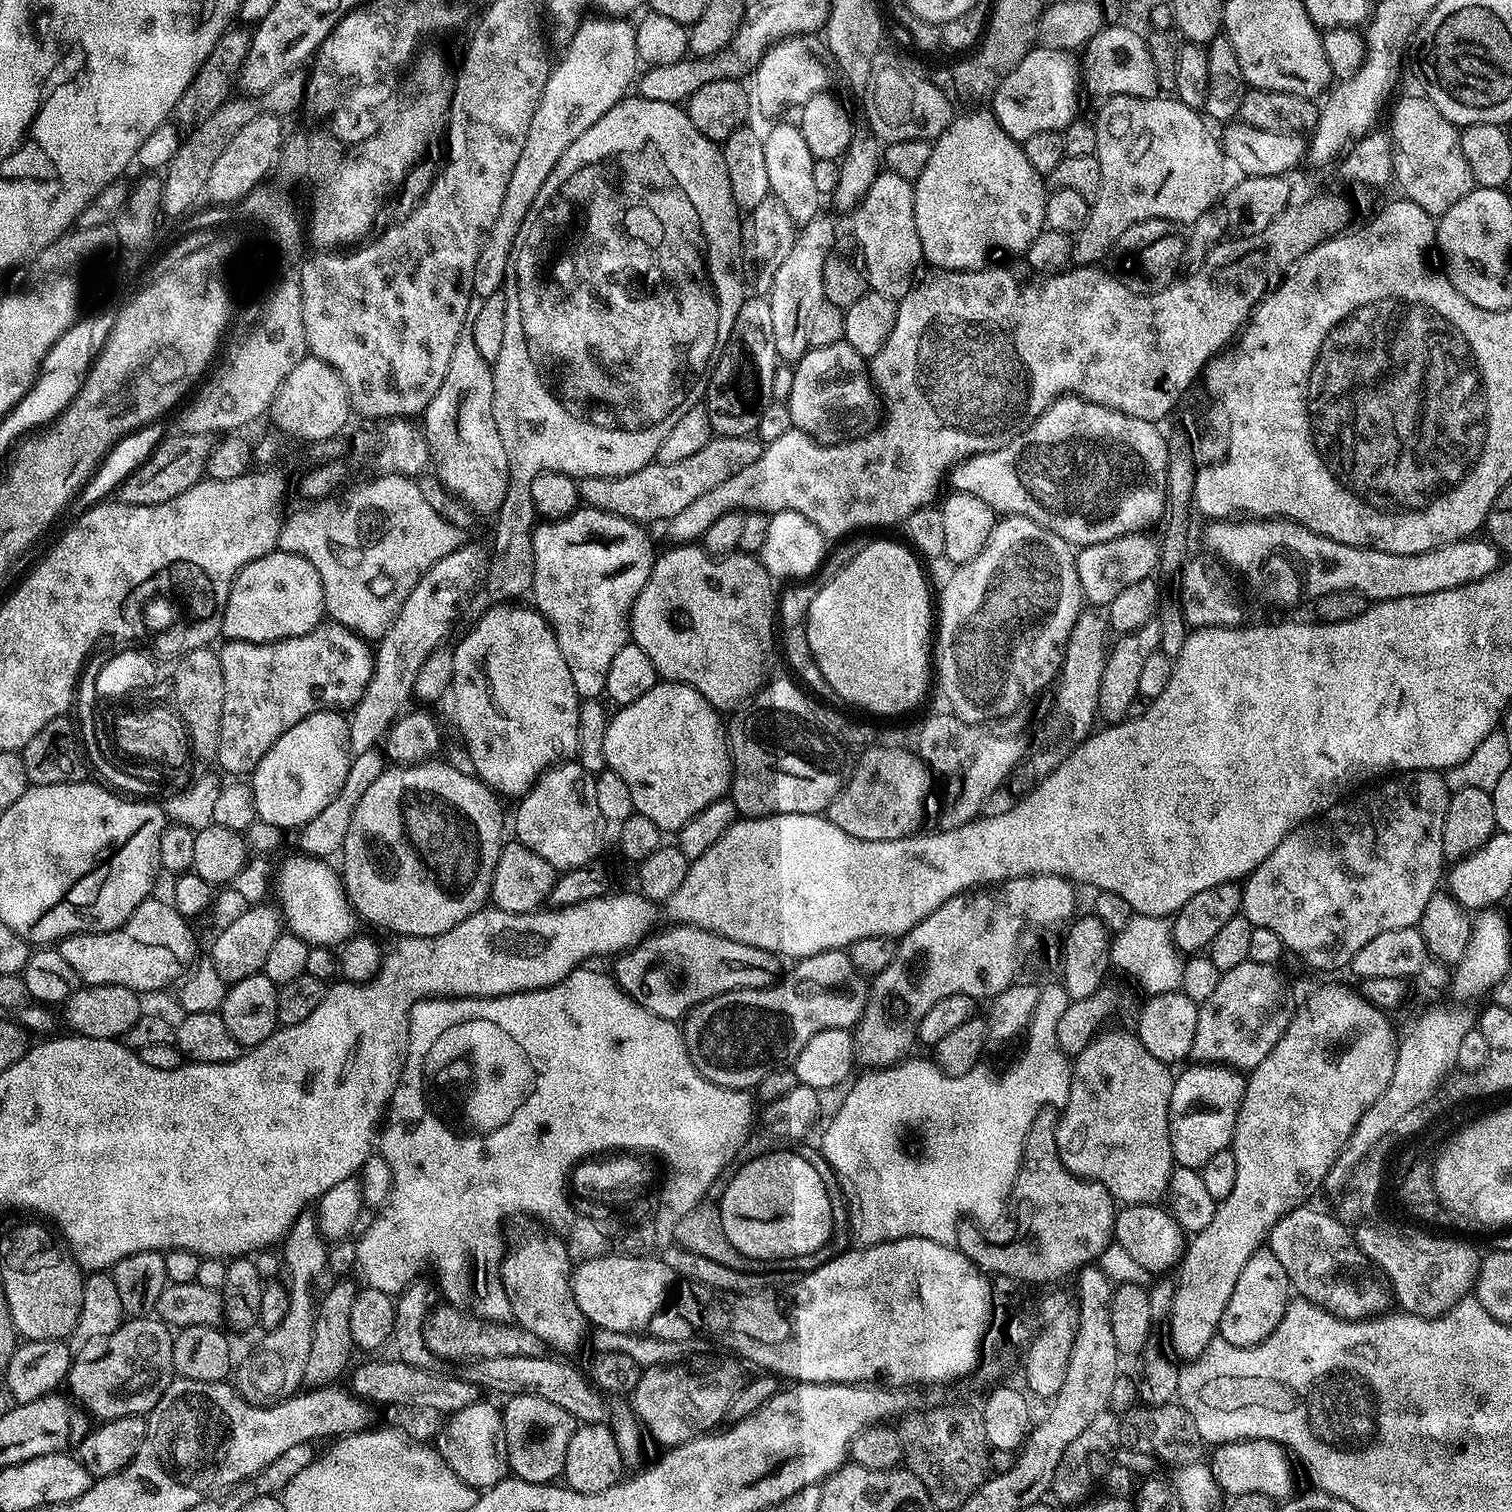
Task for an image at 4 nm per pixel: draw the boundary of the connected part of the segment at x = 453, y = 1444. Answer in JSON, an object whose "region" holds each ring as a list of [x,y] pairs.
{"region":[[[477,1402],[447,1417],[444,1441],[438,1444],[440,1457],[448,1463],[450,1470],[477,1490],[493,1488],[509,1475],[508,1451],[504,1445],[504,1417],[501,1409],[492,1404]]]}

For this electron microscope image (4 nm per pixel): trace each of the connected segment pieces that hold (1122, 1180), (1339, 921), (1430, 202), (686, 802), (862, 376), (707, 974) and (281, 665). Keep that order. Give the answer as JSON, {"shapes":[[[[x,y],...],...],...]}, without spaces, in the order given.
{"shapes":[[[[1104,1030],[1093,1036],[1091,1042],[1086,1046],[1086,1050],[1082,1050],[1082,1054],[1078,1054],[1074,1058],[1070,1094],[1067,1102],[1062,1105],[1062,1111],[1059,1113],[1056,1122],[1056,1145],[1066,1170],[1070,1170],[1081,1180],[1093,1180],[1102,1186],[1106,1186],[1106,1190],[1112,1195],[1112,1199],[1121,1205],[1156,1204],[1159,1201],[1159,1196],[1161,1199],[1167,1191],[1168,1179],[1174,1167],[1172,1147],[1168,1137],[1168,1111],[1170,1110],[1170,1094],[1172,1093],[1174,1076],[1173,1073],[1168,1072],[1171,1072],[1169,1065],[1163,1064],[1158,1058],[1154,1058],[1154,1054],[1150,1054],[1150,1050],[1146,1050],[1146,1046],[1142,1046],[1142,1042],[1135,1031],[1107,1032],[1107,1030]]],[[[1439,771],[1405,772],[1393,775],[1388,779],[1380,782],[1385,782],[1385,784],[1380,784],[1377,788],[1369,787],[1364,790],[1369,790],[1369,792],[1361,791],[1356,794],[1361,794],[1361,796],[1353,795],[1351,798],[1335,804],[1319,818],[1301,824],[1286,838],[1282,838],[1282,842],[1278,842],[1274,854],[1270,854],[1270,858],[1266,858],[1266,862],[1259,864],[1252,871],[1251,876],[1243,881],[1244,907],[1242,914],[1251,922],[1253,928],[1274,930],[1274,934],[1278,934],[1278,938],[1282,938],[1285,949],[1291,955],[1293,952],[1298,959],[1305,960],[1310,967],[1317,968],[1320,972],[1332,972],[1335,968],[1347,969],[1351,965],[1354,954],[1358,954],[1358,950],[1362,950],[1362,946],[1366,946],[1366,942],[1378,938],[1378,934],[1386,934],[1386,930],[1417,927],[1422,918],[1422,910],[1426,910],[1426,902],[1430,902],[1430,898],[1441,887],[1442,881],[1445,879],[1446,861],[1442,846],[1442,834],[1444,833],[1444,819],[1448,813],[1450,789],[1445,784],[1443,775]]],[[[1427,95],[1404,96],[1392,108],[1392,174],[1407,199],[1433,216],[1443,216],[1454,202],[1466,198],[1474,187],[1470,166],[1462,155],[1460,128],[1441,114]]],[[[658,682],[650,690],[646,690],[646,694],[642,694],[642,698],[638,698],[638,702],[630,702],[617,707],[615,711],[611,713],[606,726],[606,746],[604,747],[606,765],[609,769],[616,771],[622,781],[626,782],[635,811],[650,818],[650,822],[654,822],[654,826],[658,826],[665,833],[679,833],[681,826],[690,822],[690,818],[694,818],[694,814],[706,810],[706,806],[710,806],[710,802],[723,800],[729,795],[732,787],[732,753],[728,751],[726,724],[723,719],[720,721],[721,713],[710,702],[706,702],[706,698],[702,698],[702,694],[698,694],[698,690],[694,690],[689,684]]],[[[843,342],[809,348],[801,360],[795,361],[794,386],[786,403],[792,427],[807,434],[817,444],[859,440],[876,431],[882,420],[882,400],[874,387],[869,365],[854,346]]],[[[668,926],[665,932],[649,934],[636,945],[628,949],[615,961],[614,979],[620,989],[630,998],[634,998],[646,1010],[658,1014],[667,1020],[679,1021],[688,1015],[688,1009],[696,1007],[703,1000],[714,998],[723,992],[732,992],[736,988],[768,988],[781,975],[781,957],[775,952],[758,950],[758,946],[746,946],[734,942],[725,936],[707,932],[691,926]]],[[[322,622],[317,628],[310,630],[310,634],[302,634],[285,640],[271,640],[265,644],[255,644],[245,640],[229,640],[223,646],[225,648],[219,649],[218,655],[222,666],[222,678],[226,682],[226,698],[222,702],[220,741],[218,742],[215,763],[217,765],[221,764],[229,772],[229,777],[232,778],[244,778],[255,772],[258,762],[262,762],[262,758],[266,758],[266,750],[270,750],[270,746],[274,746],[274,742],[278,742],[278,738],[282,738],[282,734],[286,734],[286,730],[290,730],[290,726],[294,726],[302,718],[306,718],[315,712],[331,712],[333,710],[351,710],[355,708],[357,702],[362,698],[362,694],[366,694],[366,686],[372,677],[373,645],[365,637],[359,636],[357,632],[352,632],[346,626],[335,622]]]]}

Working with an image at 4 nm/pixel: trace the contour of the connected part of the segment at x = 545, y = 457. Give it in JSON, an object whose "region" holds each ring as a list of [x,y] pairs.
{"region":[[[629,94],[623,100],[618,101],[610,110],[606,110],[606,114],[602,114],[602,118],[598,118],[598,122],[594,122],[594,126],[590,126],[590,130],[586,130],[586,134],[581,134],[579,138],[574,138],[574,142],[570,142],[566,154],[562,154],[562,158],[558,158],[554,170],[550,170],[550,178],[546,178],[542,190],[538,190],[538,194],[522,222],[522,226],[518,230],[518,238],[516,239],[517,245],[520,246],[523,246],[523,244],[545,244],[546,247],[552,248],[549,250],[548,256],[542,257],[541,260],[532,260],[528,264],[529,278],[536,280],[541,276],[542,279],[548,280],[552,276],[552,288],[547,288],[544,284],[536,284],[529,292],[524,292],[521,296],[509,295],[508,305],[506,306],[506,335],[502,341],[502,350],[498,353],[496,363],[492,365],[494,422],[498,425],[498,434],[502,438],[503,448],[506,449],[506,462],[510,465],[510,484],[513,489],[527,489],[529,480],[534,479],[535,476],[543,472],[561,472],[573,478],[625,476],[626,474],[634,474],[634,470],[642,470],[647,464],[655,461],[658,446],[664,444],[666,434],[670,434],[670,430],[674,430],[674,425],[677,424],[678,418],[682,418],[682,414],[686,414],[686,410],[690,410],[695,404],[699,404],[705,399],[708,391],[708,377],[712,374],[712,366],[716,363],[716,358],[719,356],[720,351],[724,349],[724,343],[727,342],[730,330],[734,326],[734,318],[738,318],[738,310],[746,299],[746,285],[741,273],[737,269],[736,272],[732,269],[734,266],[737,267],[740,255],[741,219],[741,213],[738,211],[734,198],[730,194],[730,178],[726,178],[726,162],[724,161],[721,145],[715,140],[705,138],[698,130],[698,126],[694,126],[694,122],[690,122],[687,111],[681,105],[671,104],[670,102],[654,102],[650,98],[639,94]]]}

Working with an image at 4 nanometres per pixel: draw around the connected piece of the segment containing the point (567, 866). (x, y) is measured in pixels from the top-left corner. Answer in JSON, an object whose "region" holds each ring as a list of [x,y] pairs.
{"region":[[[561,762],[542,773],[532,788],[519,797],[515,839],[534,850],[538,858],[546,858],[557,873],[586,866],[604,848],[595,782],[596,776],[578,762]]]}

